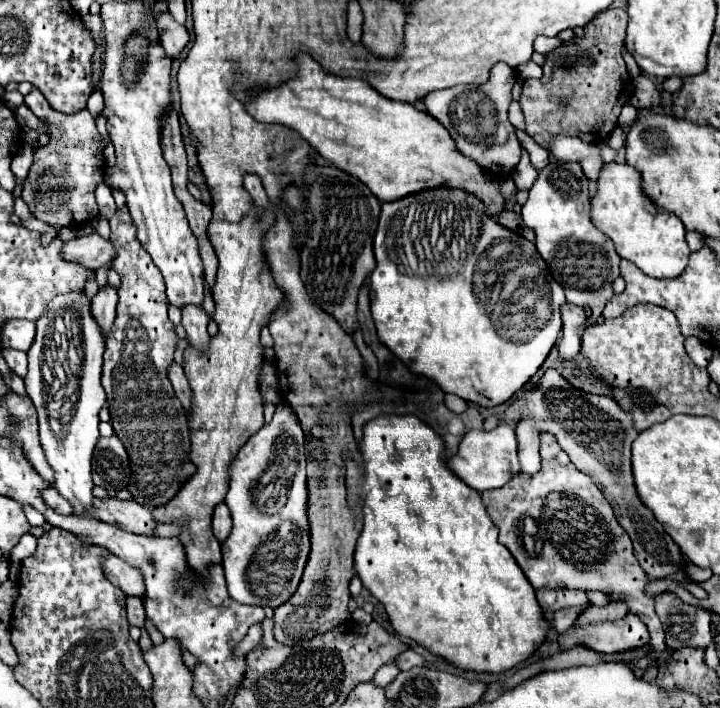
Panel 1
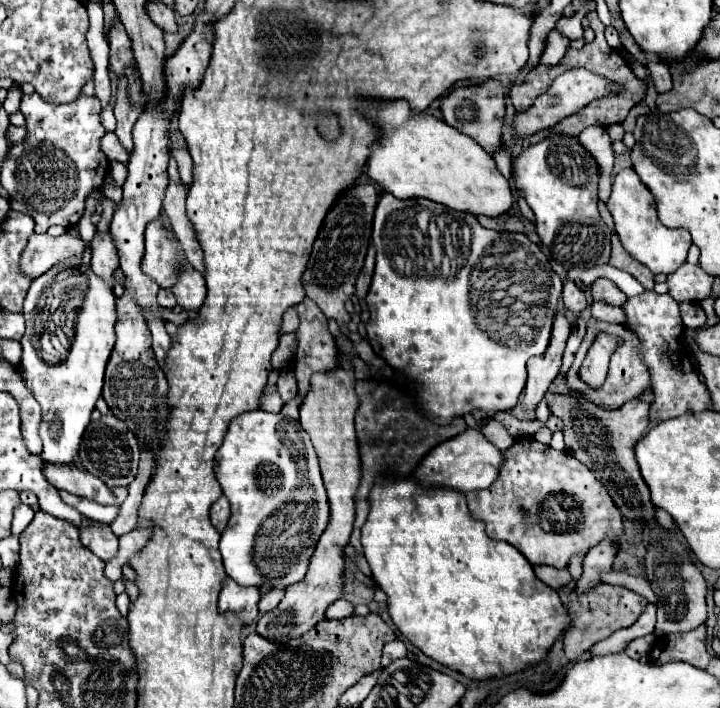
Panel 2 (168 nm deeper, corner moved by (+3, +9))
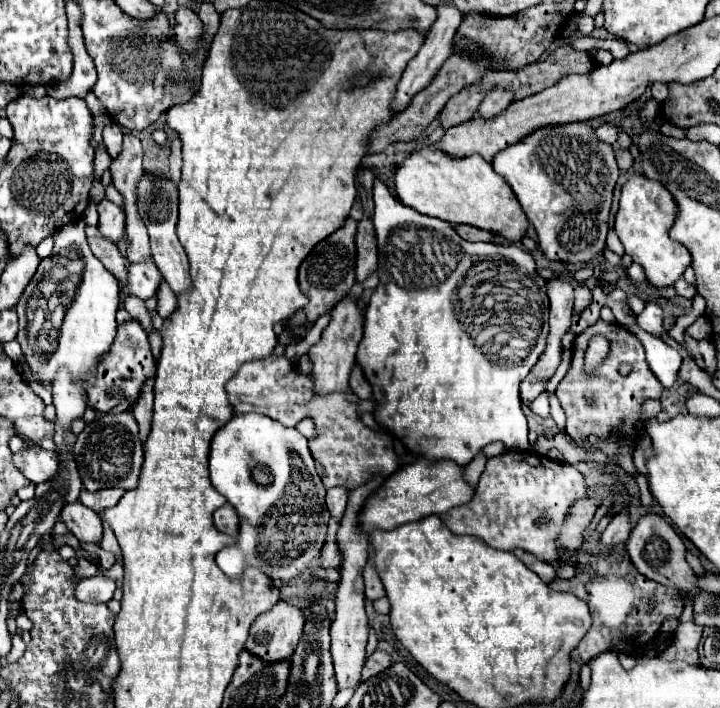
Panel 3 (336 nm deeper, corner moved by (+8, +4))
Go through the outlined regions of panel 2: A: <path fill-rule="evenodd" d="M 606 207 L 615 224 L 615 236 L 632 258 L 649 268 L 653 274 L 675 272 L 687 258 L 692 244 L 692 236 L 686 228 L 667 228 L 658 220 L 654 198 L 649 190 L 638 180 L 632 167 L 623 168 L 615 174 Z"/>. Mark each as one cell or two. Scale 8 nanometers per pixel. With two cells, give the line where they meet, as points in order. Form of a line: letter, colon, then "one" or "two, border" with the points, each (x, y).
A: one

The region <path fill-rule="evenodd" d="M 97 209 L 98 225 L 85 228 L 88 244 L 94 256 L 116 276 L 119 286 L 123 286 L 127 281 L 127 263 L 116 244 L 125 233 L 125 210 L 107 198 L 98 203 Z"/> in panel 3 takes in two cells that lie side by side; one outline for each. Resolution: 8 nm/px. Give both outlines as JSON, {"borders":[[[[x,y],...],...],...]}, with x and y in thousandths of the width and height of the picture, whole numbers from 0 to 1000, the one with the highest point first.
{"borders":[[[[149,280],[136,287],[135,295],[138,301],[136,325],[149,338],[164,345],[174,329],[174,297]]],[[[121,319],[118,322],[118,332],[125,345],[125,352],[131,362],[138,366],[149,377],[150,383],[156,384],[165,397],[165,404],[174,403],[176,397],[176,371],[174,364],[167,360],[161,342],[149,338],[136,319]]]]}

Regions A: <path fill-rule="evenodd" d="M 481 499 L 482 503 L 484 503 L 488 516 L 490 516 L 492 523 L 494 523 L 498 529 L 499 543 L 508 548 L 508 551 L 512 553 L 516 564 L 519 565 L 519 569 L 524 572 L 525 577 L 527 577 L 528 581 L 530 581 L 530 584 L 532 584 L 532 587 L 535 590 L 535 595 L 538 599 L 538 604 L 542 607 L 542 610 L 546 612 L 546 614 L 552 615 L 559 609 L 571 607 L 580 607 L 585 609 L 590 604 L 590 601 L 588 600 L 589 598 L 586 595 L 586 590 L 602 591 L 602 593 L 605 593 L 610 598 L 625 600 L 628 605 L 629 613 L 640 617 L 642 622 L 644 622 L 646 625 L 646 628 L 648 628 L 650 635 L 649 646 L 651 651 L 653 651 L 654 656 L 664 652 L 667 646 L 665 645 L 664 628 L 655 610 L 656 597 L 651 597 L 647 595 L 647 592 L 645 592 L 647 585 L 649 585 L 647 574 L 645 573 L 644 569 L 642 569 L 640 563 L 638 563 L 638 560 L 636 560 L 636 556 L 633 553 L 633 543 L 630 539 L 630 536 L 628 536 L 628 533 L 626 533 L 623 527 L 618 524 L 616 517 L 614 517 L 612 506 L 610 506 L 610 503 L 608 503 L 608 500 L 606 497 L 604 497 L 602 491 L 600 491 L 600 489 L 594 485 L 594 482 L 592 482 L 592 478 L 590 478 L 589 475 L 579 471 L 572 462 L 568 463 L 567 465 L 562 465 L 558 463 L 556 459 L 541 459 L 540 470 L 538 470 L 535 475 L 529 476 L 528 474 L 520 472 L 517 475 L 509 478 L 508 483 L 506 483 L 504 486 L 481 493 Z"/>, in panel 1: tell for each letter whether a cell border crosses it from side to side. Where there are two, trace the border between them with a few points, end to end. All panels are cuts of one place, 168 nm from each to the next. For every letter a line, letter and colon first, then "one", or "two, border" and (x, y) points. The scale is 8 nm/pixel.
A: two, border (535, 590), (541, 587), (577, 588), (585, 592)

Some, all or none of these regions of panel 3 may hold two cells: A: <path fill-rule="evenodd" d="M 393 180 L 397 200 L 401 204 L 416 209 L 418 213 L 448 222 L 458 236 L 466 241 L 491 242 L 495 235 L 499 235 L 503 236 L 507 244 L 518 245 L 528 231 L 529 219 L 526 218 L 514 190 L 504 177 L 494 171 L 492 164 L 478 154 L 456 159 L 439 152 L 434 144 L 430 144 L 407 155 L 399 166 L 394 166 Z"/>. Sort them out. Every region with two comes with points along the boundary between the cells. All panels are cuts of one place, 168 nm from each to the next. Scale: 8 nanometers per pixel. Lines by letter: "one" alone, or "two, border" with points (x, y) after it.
A: two, border (453, 226), (459, 223), (467, 223), (487, 230), (494, 235)

